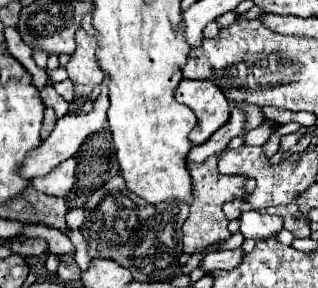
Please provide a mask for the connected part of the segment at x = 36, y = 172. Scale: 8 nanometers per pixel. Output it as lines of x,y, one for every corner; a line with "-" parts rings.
100,94
96,104
94,104
94,110
84,114
84,116
62,116
58,122
56,122
56,128
52,130
52,134
36,148
36,150
30,150
24,158
24,162
20,164
20,176
24,178
36,178
36,176
46,176
54,166
58,166
60,162
68,160
70,156
74,156
78,152
78,148
82,146
82,142
90,136
90,134
96,134
102,130
104,122
106,122
106,110
108,110
108,94

